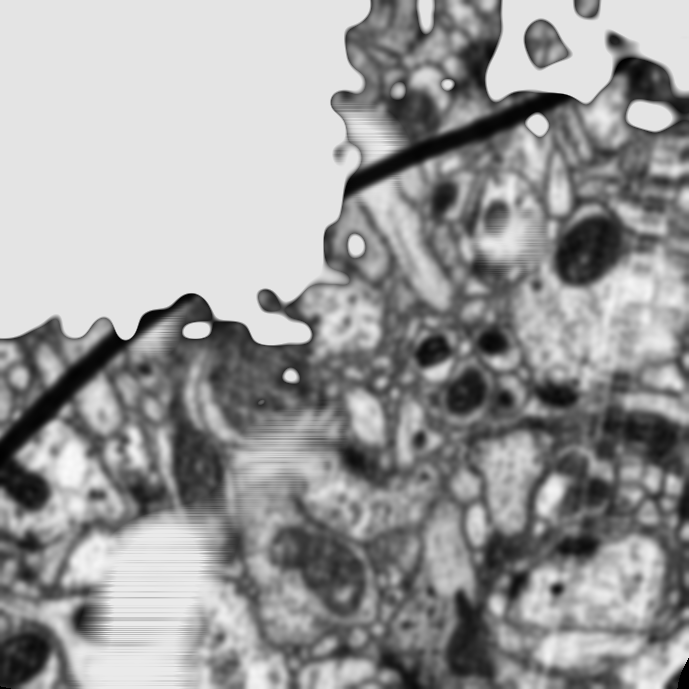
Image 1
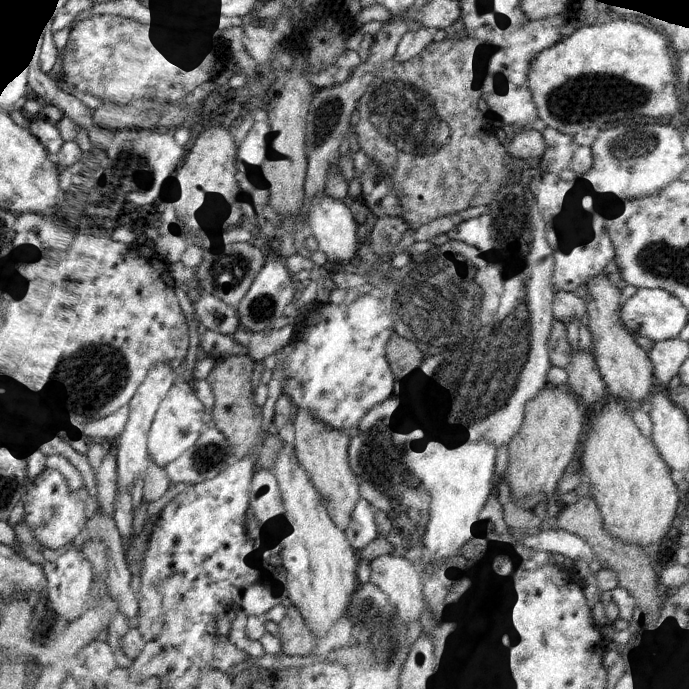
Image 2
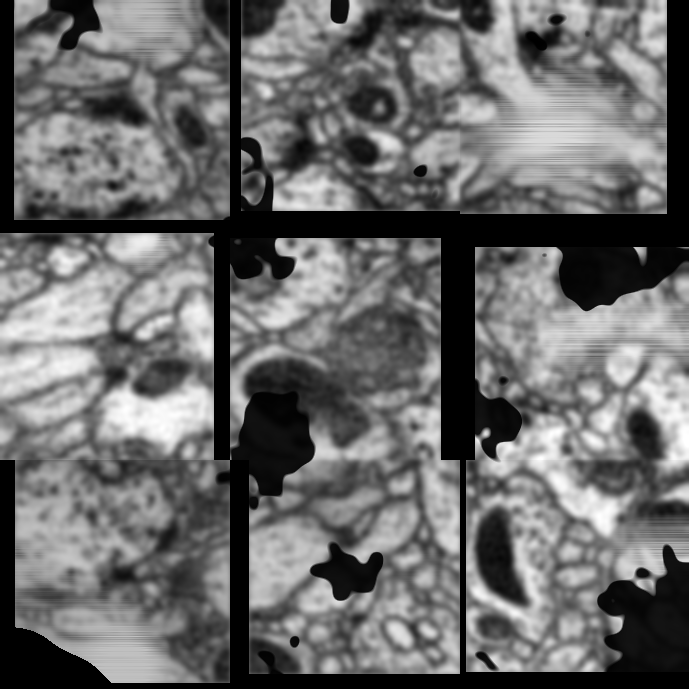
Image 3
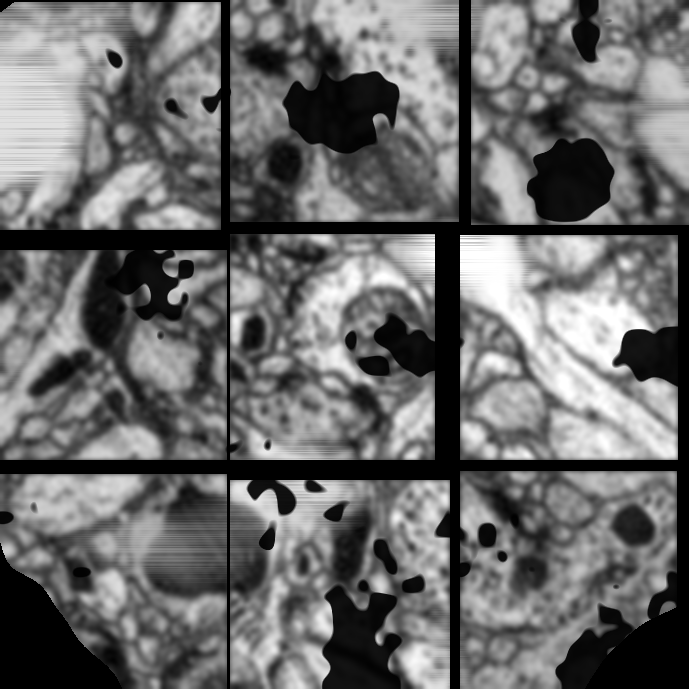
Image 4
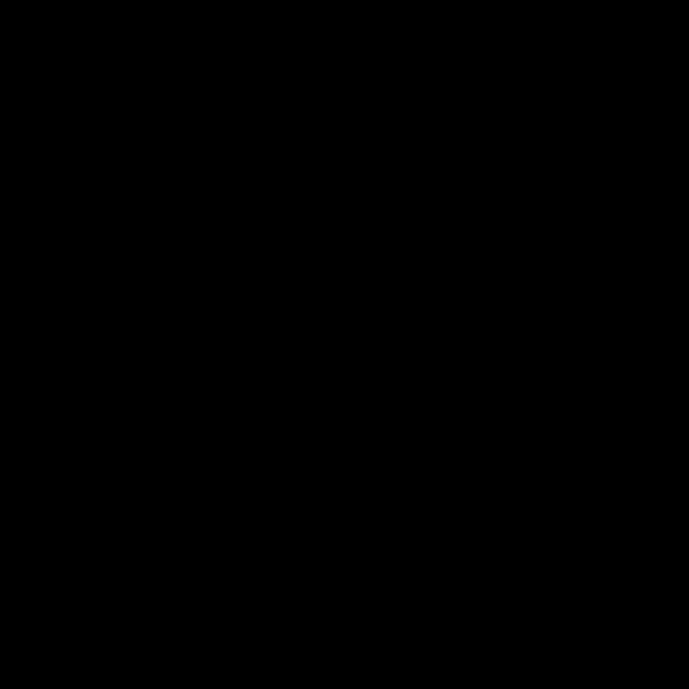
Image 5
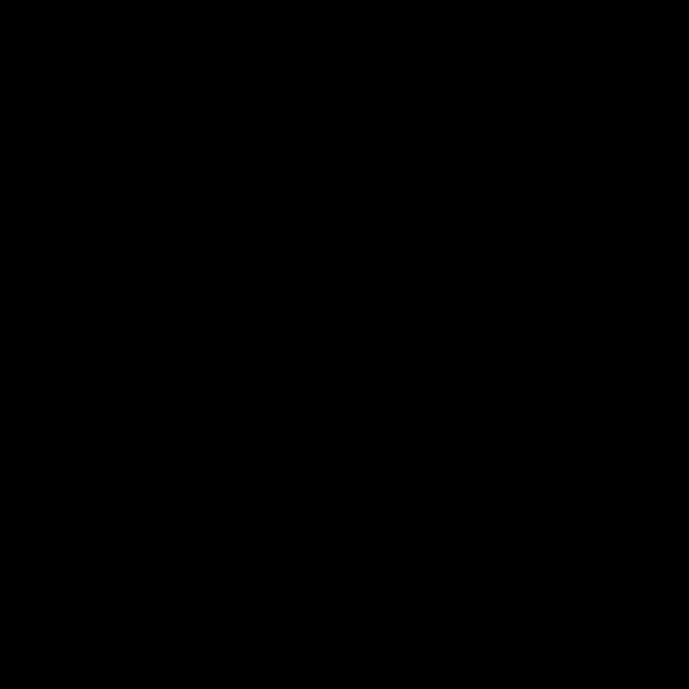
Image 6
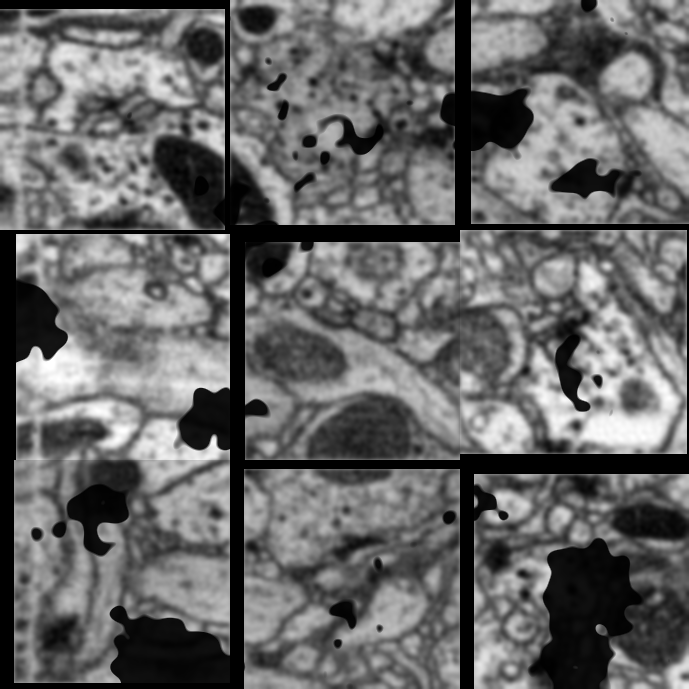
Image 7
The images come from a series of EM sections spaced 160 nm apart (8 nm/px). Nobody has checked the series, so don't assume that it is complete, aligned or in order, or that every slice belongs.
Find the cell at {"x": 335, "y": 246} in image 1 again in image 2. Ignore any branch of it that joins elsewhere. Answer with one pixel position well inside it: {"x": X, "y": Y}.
{"x": 323, "y": 450}

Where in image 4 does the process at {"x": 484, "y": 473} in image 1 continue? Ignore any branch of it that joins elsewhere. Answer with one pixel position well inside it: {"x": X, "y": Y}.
{"x": 168, "y": 362}

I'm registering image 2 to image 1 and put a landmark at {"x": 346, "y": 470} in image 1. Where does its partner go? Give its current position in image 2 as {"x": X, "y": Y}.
{"x": 371, "y": 204}

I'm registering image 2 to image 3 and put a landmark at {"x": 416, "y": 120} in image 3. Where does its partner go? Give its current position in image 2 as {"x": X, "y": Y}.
{"x": 249, "y": 240}

